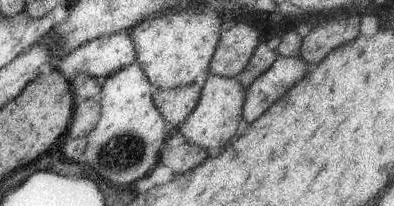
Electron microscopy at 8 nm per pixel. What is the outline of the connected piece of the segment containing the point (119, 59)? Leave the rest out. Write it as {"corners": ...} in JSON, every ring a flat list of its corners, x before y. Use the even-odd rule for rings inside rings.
{"corners":[[129,31,92,39,55,62,54,68,67,80,79,74,105,78,136,63]]}

